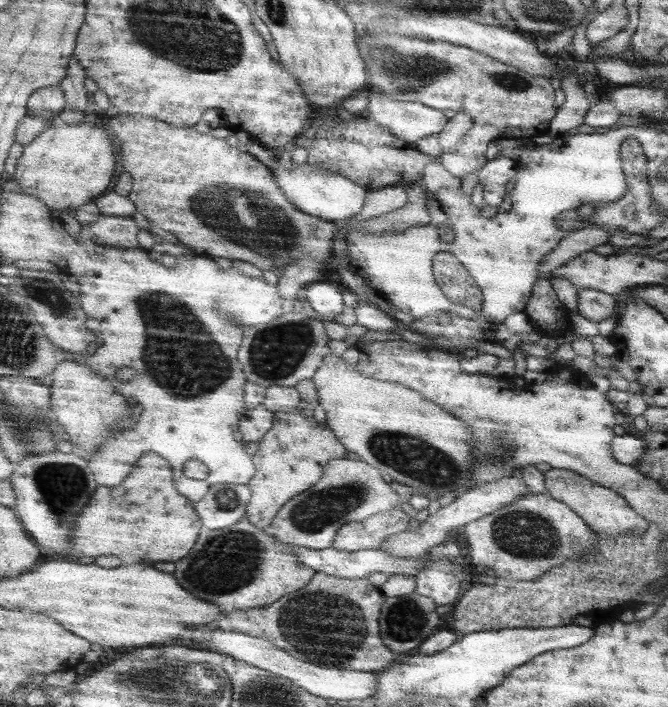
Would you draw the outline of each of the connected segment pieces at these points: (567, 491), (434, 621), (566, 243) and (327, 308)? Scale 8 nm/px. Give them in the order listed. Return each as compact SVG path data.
M551 468L549 472L545 472L547 476L547 492L555 498L555 500L563 500L567 506L571 506L581 518L585 518L585 522L595 530L595 532L605 532L609 536L617 536L621 532L631 532L631 530L639 530L639 532L647 532L651 522L645 520L645 516L641 516L631 502L627 502L625 498L621 498L621 494L617 494L615 490L609 490L601 484L595 484L591 478L575 472L575 470L557 470Z
M417 592L397 598L387 598L381 614L381 638L385 640L385 646L389 646L397 654L415 654L429 638L433 638L439 630L441 618L437 614L437 602L433 598L421 596Z
M585 228L585 230L579 230L579 232L567 234L567 238L561 240L561 246L557 250L553 250L553 254L549 254L543 260L541 280L551 278L551 274L557 268L569 264L571 260L579 258L585 252L591 252L595 246L601 246L605 242L609 244L609 236L613 236L613 234L609 234L603 228Z
M319 280L311 286L305 288L307 290L307 302L311 304L311 308L325 318L337 318L343 312L343 292L345 288L337 282L337 280Z

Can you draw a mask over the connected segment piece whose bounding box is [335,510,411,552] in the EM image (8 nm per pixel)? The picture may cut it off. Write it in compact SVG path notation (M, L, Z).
M395 510L393 514L379 514L367 518L365 522L353 522L341 528L335 548L349 552L377 550L389 536L409 530L409 522L411 520L403 510Z

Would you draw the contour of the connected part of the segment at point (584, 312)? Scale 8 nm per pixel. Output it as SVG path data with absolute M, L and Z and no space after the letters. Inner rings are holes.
M581 290L579 302L581 302L579 314L597 322L597 324L611 316L617 316L617 308L619 308L617 296L605 294L601 290Z

